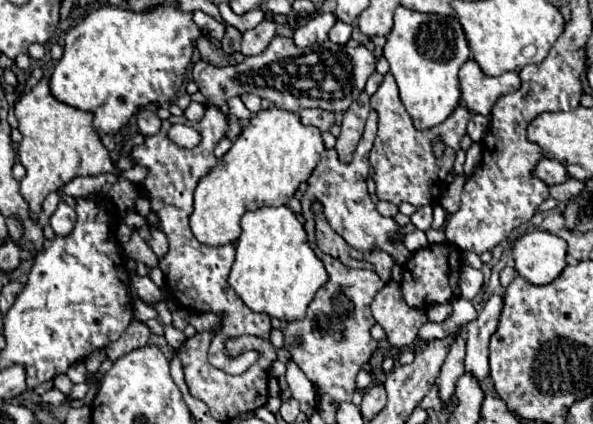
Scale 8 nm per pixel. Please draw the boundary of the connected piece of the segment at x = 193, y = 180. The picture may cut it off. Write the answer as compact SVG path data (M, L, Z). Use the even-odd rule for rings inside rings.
M210 105L210 107L206 107L204 119L198 123L190 123L186 117L170 117L170 119L162 121L162 129L156 135L146 137L146 141L142 145L136 145L130 151L130 157L132 157L134 165L142 165L148 169L148 175L138 185L138 191L148 197L150 207L158 217L160 229L166 233L168 243L170 243L170 251L160 259L160 265L158 265L166 275L166 285L164 285L166 291L170 293L174 303L178 303L180 307L190 309L194 313L224 313L224 319L220 321L220 331L212 339L212 345L208 351L208 361L216 369L222 369L224 373L242 375L250 365L254 365L258 361L260 353L244 351L238 357L230 357L230 355L226 355L226 341L240 337L240 335L268 337L270 329L272 329L270 317L264 313L248 311L248 307L244 307L244 303L240 303L240 297L232 291L232 287L228 287L226 279L228 279L230 267L234 263L236 247L234 245L222 245L222 247L202 245L192 235L192 229L188 225L188 217L194 209L194 205L192 205L194 189L196 189L198 181L214 167L214 163L216 163L214 147L226 135L226 131L228 131L226 113L220 111L220 107ZM174 123L184 123L184 125L194 127L200 133L200 143L192 149L184 149L184 147L178 147L176 143L172 143L168 139L168 129Z

